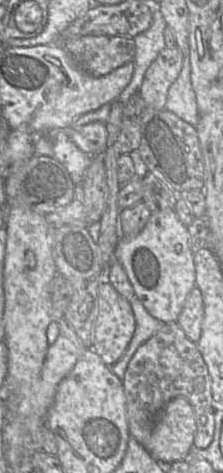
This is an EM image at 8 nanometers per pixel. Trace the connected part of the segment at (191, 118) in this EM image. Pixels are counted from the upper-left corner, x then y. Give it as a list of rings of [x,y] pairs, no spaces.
[[[188,54],[183,55],[181,72],[169,87],[165,108],[194,127],[199,122],[196,94],[191,83],[191,63]]]

